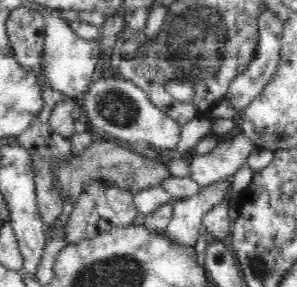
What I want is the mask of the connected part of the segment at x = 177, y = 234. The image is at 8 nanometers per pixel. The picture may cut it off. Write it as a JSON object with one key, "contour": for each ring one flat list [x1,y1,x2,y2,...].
{"contour":[[226,177,212,185,200,187,198,195,173,200,173,216,165,229,165,234,172,243,182,247,196,245,202,229,202,217,206,215,208,209,225,200,230,183,232,183,232,177]]}

